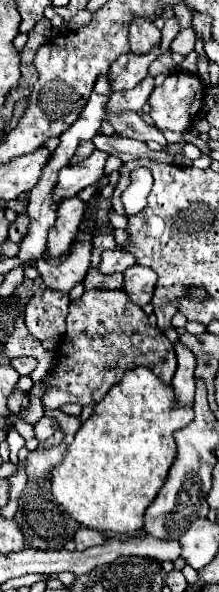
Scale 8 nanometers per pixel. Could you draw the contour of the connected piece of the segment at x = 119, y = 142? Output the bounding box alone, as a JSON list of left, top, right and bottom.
[92,134,174,165]

